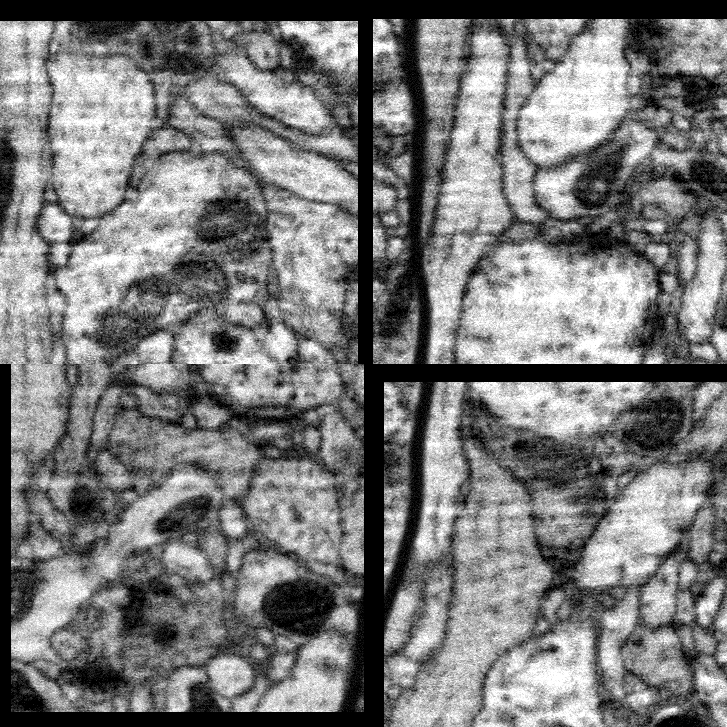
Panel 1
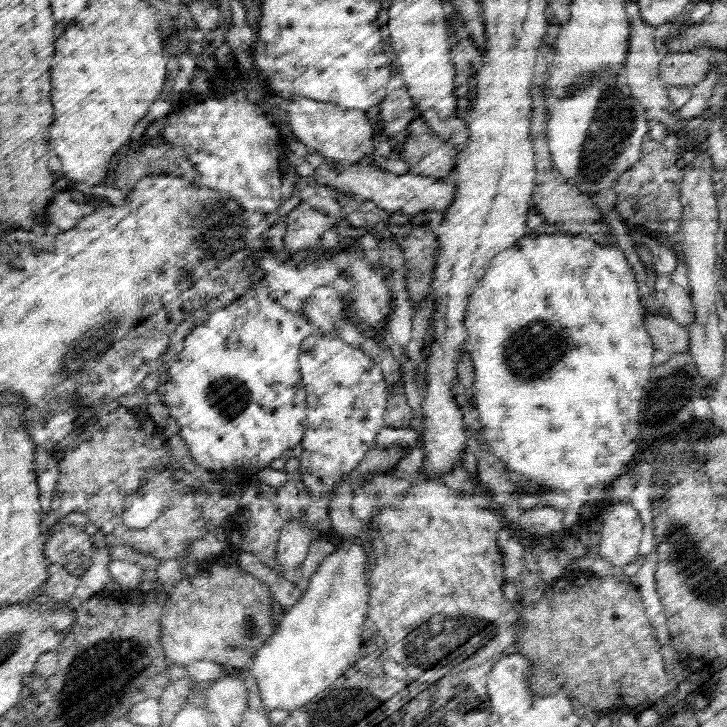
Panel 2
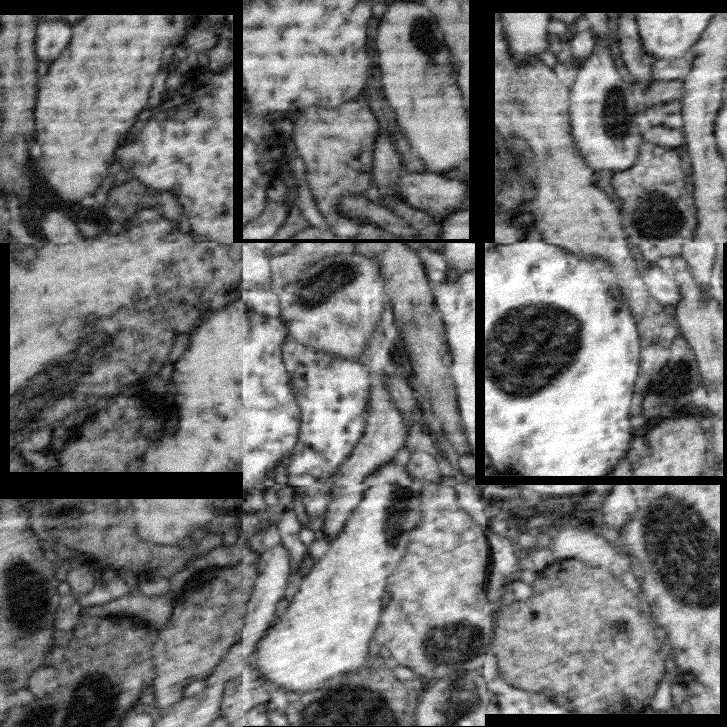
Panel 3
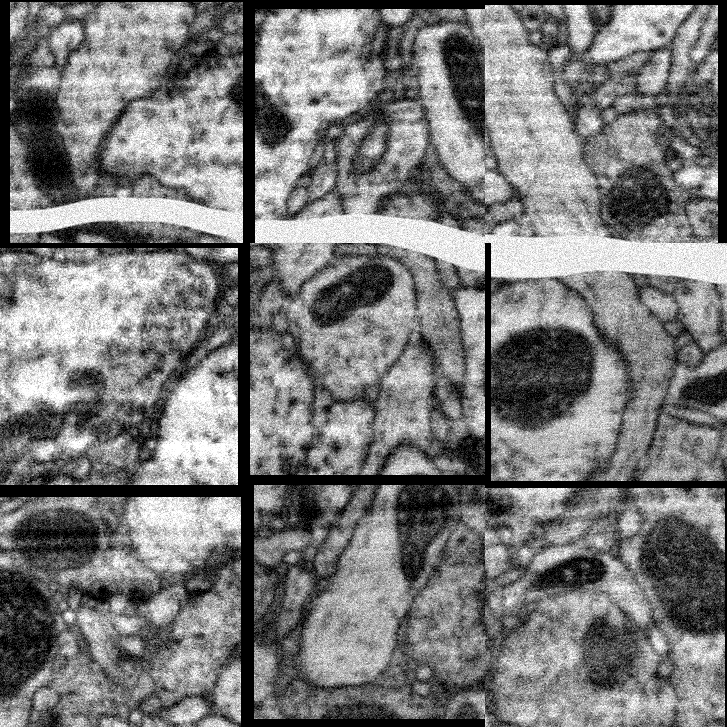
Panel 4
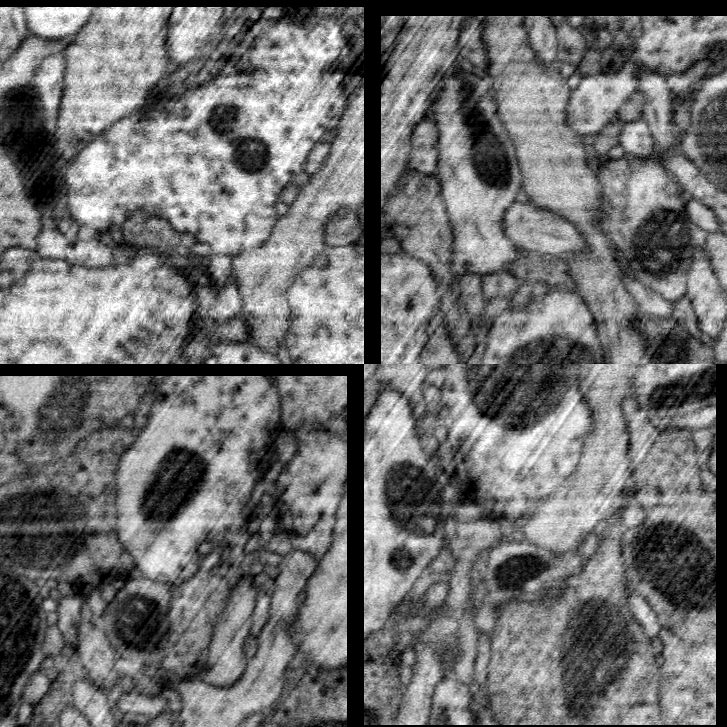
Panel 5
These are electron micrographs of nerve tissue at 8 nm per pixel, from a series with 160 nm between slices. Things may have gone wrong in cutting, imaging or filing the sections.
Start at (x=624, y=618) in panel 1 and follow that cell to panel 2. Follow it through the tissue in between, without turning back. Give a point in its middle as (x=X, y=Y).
(x=622, y=532)

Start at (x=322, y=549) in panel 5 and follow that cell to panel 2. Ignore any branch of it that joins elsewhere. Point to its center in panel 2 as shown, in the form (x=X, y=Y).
(x=347, y=391)

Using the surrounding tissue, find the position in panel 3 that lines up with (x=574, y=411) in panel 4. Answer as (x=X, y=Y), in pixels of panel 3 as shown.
(x=565, y=399)

